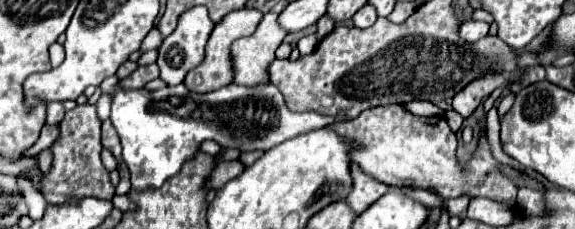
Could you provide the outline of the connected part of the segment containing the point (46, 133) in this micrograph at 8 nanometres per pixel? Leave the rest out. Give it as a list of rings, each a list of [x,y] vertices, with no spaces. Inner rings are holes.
[[[45,124],[41,129],[38,140],[31,148],[29,148],[29,152],[25,152],[25,156],[35,156],[35,154],[39,154],[41,150],[49,148],[49,146],[57,140],[57,136],[59,136],[59,126]]]

